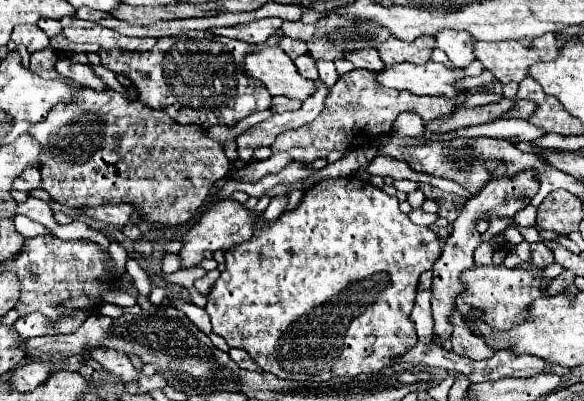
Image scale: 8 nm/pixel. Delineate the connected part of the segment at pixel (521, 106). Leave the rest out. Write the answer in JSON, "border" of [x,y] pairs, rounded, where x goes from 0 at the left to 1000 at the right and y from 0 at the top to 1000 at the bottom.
{"border":[[[887,249],[887,259],[877,269],[877,284],[866,284],[866,294],[904,294],[918,274],[918,254],[911,249]]]}

